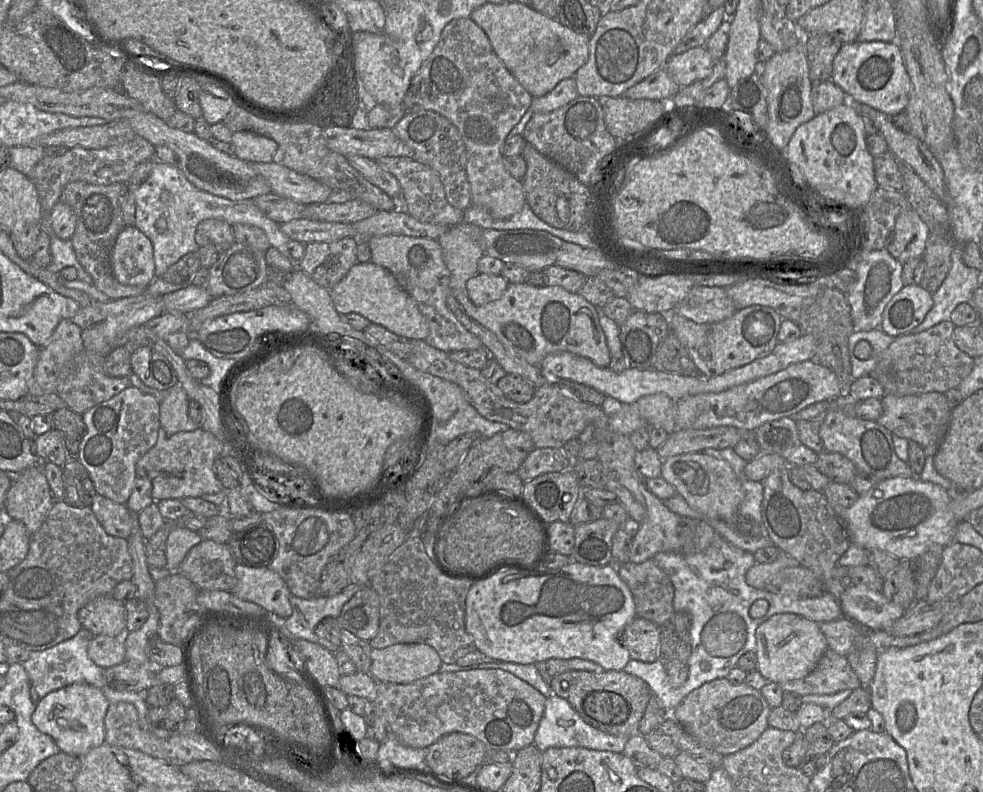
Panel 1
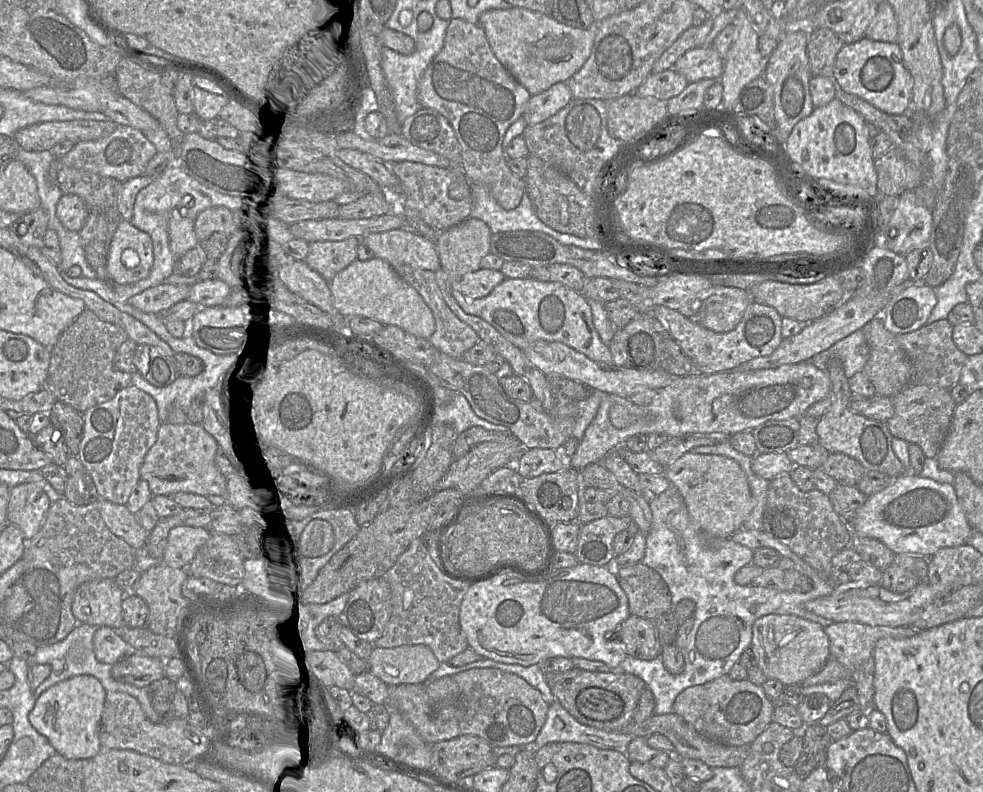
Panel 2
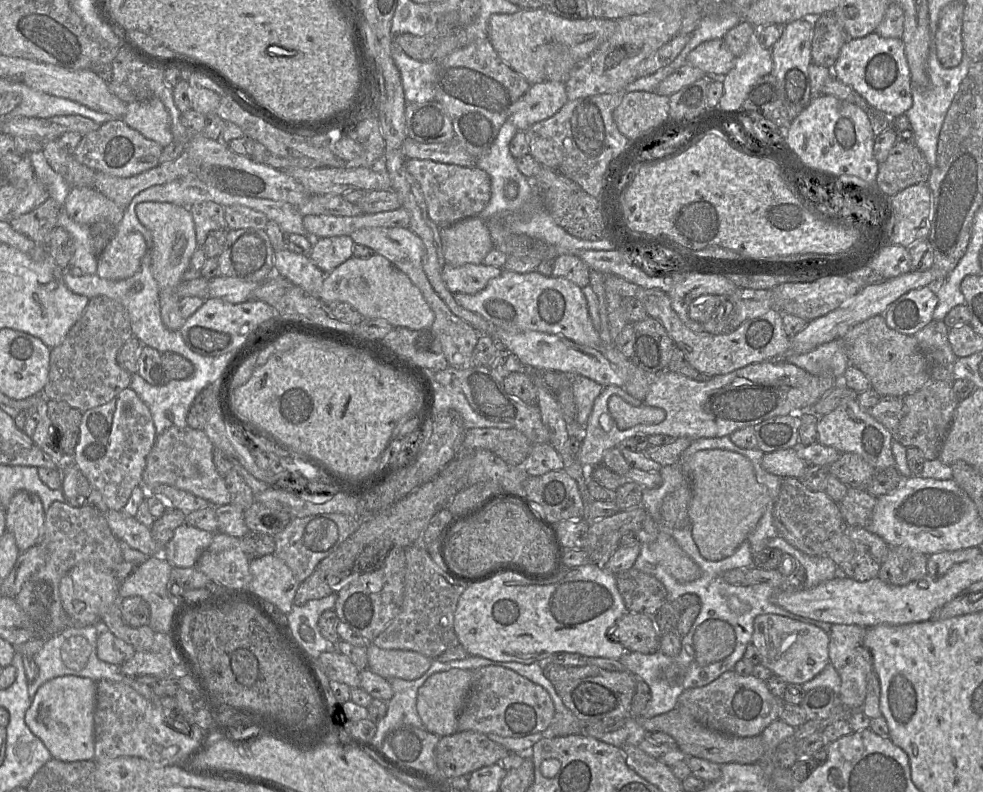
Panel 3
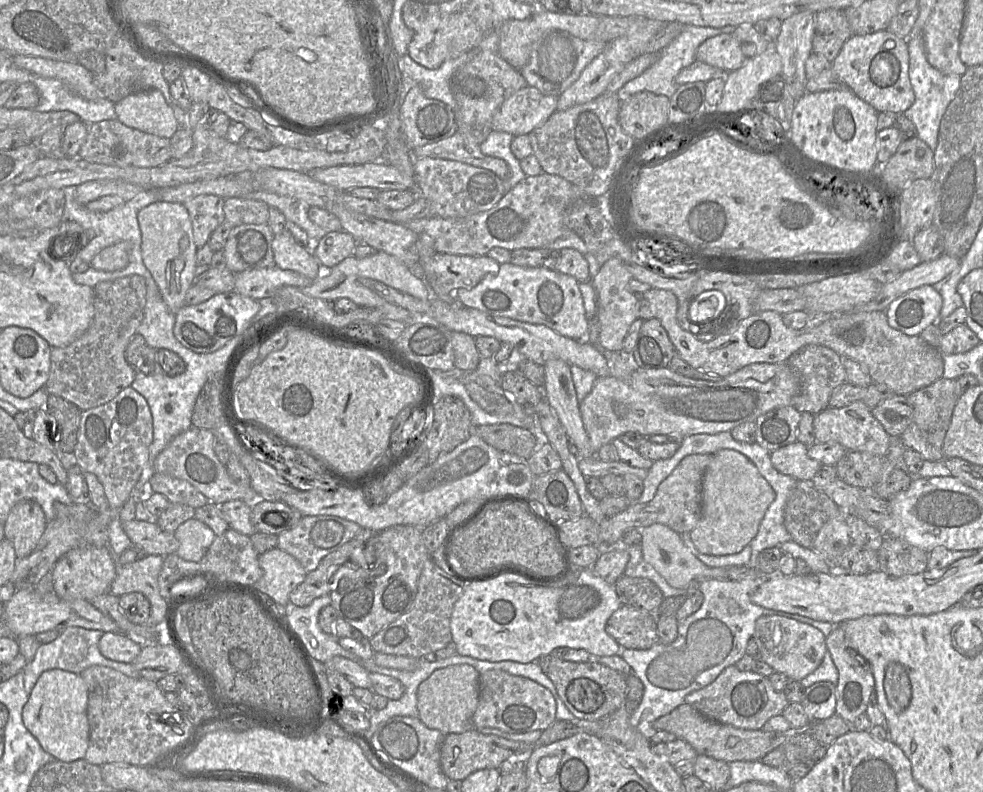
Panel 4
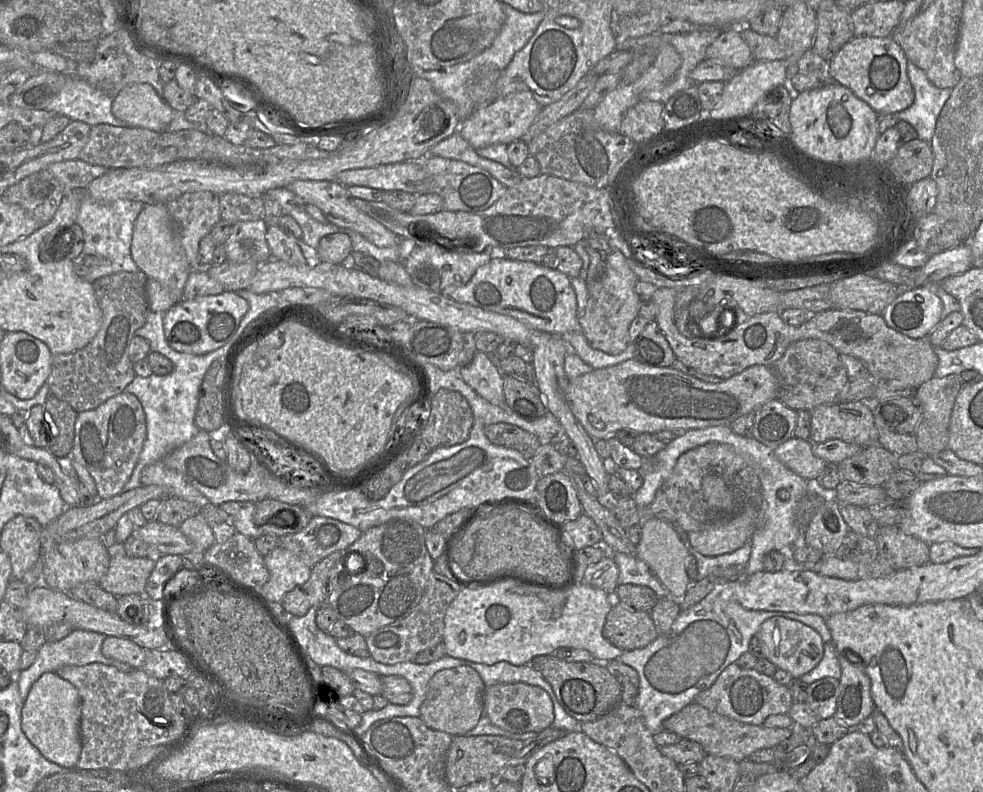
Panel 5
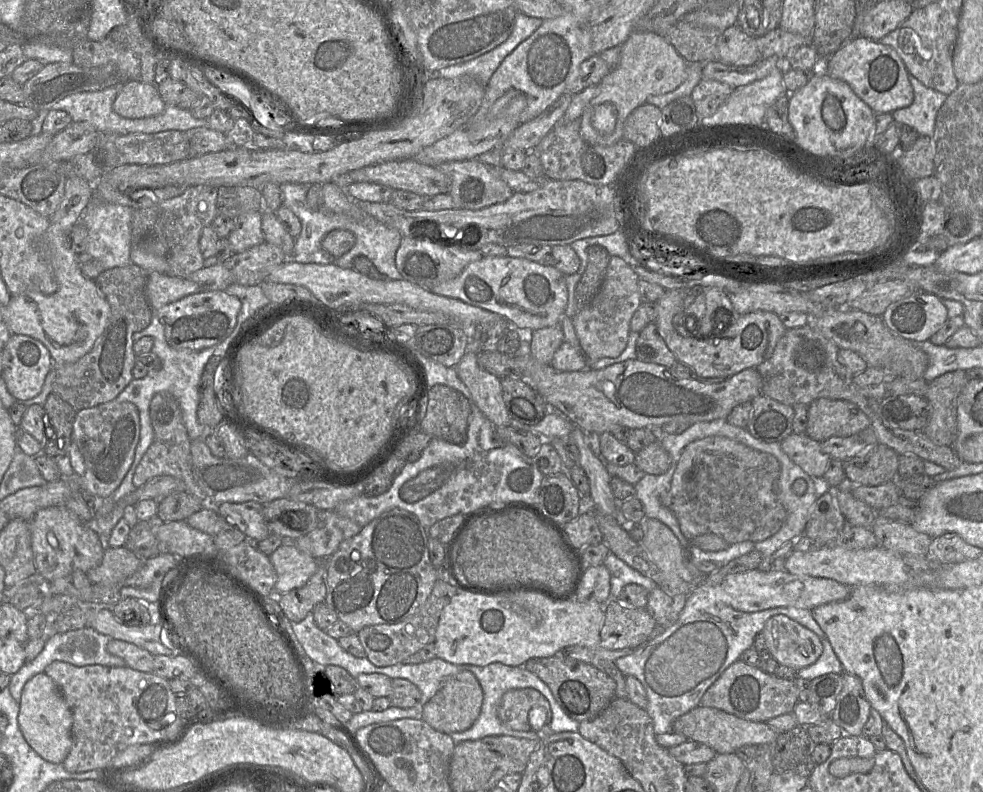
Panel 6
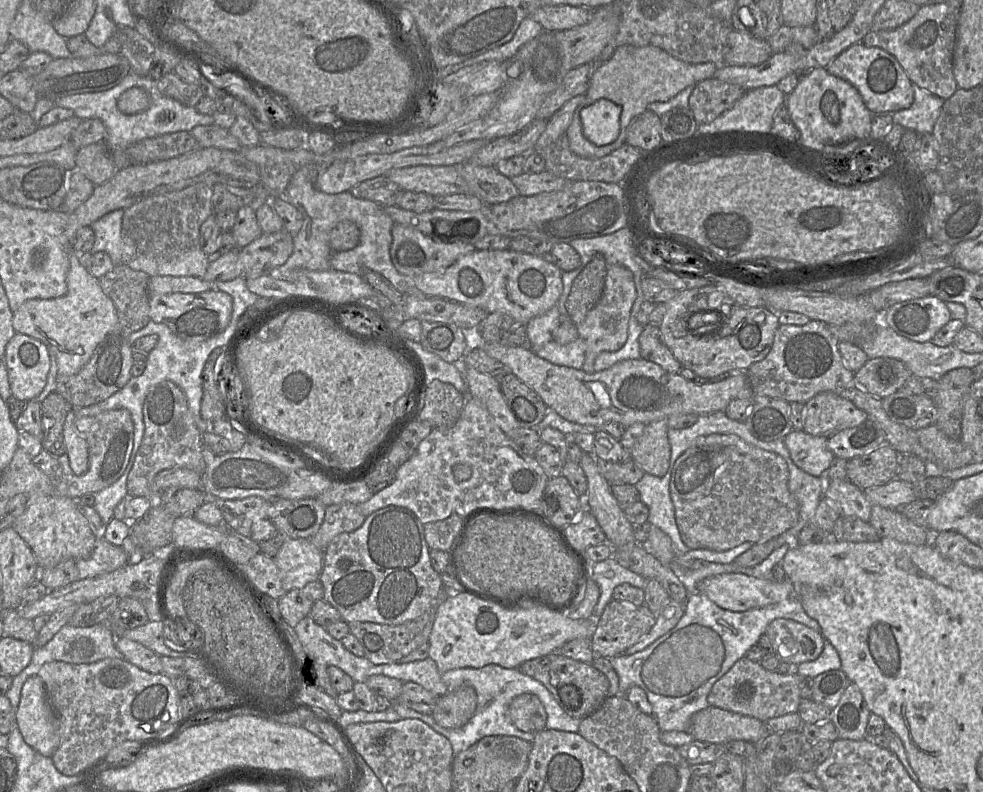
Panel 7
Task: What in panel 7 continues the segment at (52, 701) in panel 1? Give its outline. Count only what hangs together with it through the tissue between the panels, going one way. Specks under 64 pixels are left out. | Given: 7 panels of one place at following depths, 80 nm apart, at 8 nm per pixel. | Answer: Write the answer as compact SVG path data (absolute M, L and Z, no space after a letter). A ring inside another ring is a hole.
M37 674L23 684L16 721L26 744L51 758L60 744L59 721L48 701L44 682Z

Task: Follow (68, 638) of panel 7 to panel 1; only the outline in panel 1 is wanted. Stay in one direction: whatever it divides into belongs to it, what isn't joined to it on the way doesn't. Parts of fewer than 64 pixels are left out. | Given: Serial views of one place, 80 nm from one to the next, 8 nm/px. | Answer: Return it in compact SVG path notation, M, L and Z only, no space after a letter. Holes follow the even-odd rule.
M82 627L72 638L62 641L57 645L42 650L31 651L30 657L22 665L25 668L30 683L35 687L35 692L40 698L48 693L61 689L73 683L86 683L100 689L109 702L128 702L135 706L138 713L140 727L154 734L158 738L168 738L171 732L167 729L154 726L148 718L148 704L144 699L144 693L131 691L118 691L111 688L105 681L104 668L96 665L88 656L88 645L93 638L93 634Z

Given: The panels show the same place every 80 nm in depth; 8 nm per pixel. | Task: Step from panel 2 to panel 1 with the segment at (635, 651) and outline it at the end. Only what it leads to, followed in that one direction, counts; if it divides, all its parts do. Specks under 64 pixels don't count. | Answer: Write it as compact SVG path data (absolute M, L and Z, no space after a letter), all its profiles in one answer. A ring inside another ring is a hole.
M635 617L620 633L620 644L628 650L631 659L652 663L659 658L660 627Z

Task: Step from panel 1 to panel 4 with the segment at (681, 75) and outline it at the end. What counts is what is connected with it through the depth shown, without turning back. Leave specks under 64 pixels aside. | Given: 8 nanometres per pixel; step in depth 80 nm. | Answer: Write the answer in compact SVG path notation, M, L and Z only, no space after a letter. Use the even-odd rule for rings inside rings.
M720 34L704 41L697 49L696 59L725 73L742 67L747 57L732 34Z

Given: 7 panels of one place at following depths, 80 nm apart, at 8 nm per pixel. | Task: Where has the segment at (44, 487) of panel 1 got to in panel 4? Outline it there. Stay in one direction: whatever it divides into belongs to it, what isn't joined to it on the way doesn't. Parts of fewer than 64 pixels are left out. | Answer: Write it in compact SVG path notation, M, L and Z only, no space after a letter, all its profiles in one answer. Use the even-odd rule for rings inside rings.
M32 500L18 502L4 523L4 537L12 542L17 558L31 554L47 526L41 506Z

